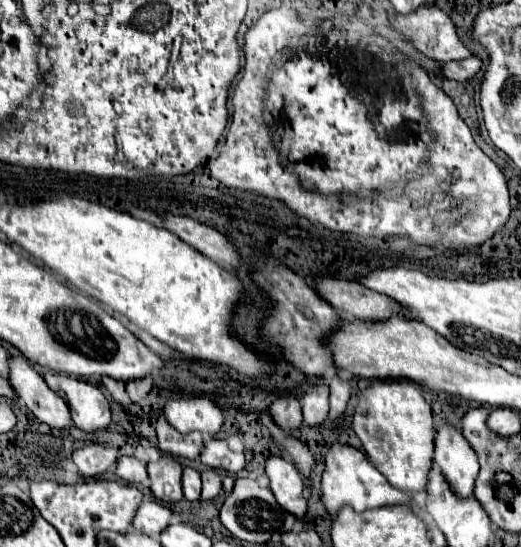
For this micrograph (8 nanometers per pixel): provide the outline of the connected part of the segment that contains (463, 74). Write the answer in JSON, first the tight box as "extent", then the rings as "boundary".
{"extent":[442,57,482,81],"boundary":[[[468,57],[468,59],[444,63],[442,75],[452,81],[466,81],[466,79],[472,79],[480,67],[482,67],[482,61],[478,57]]]}

